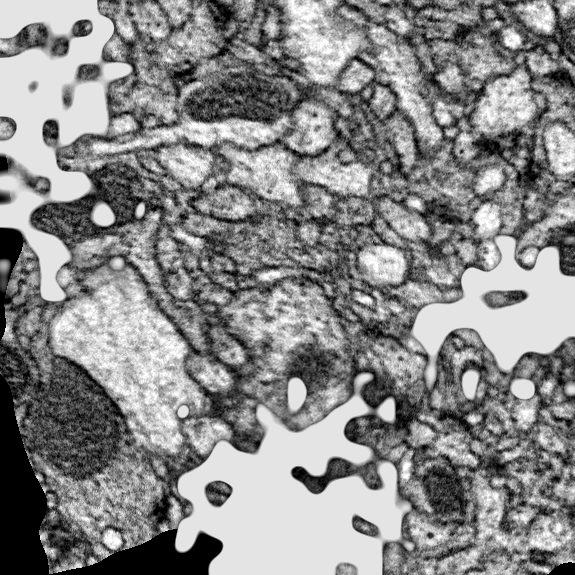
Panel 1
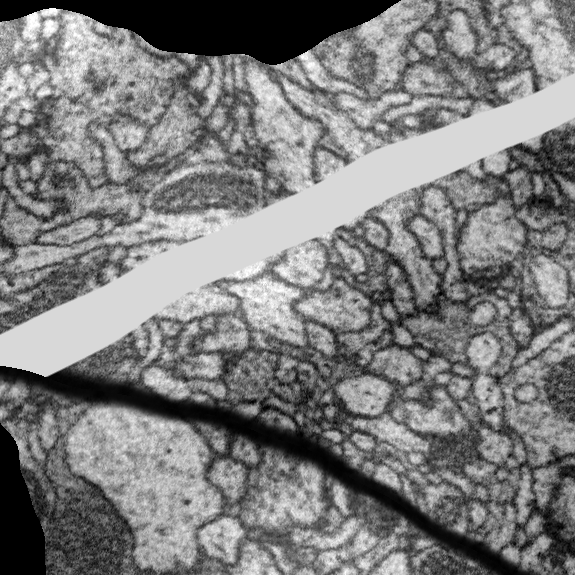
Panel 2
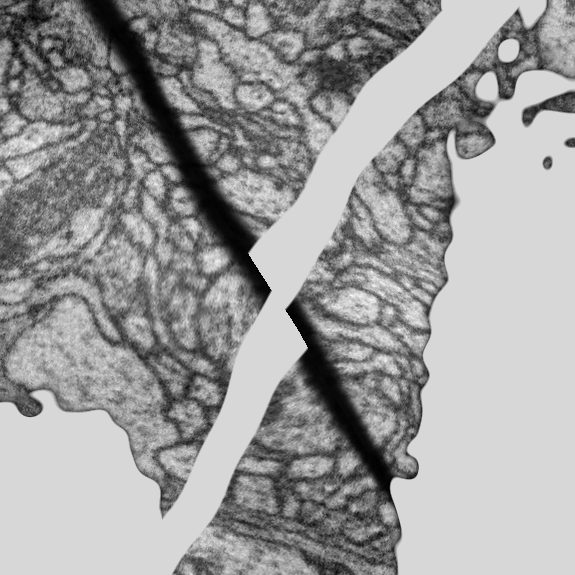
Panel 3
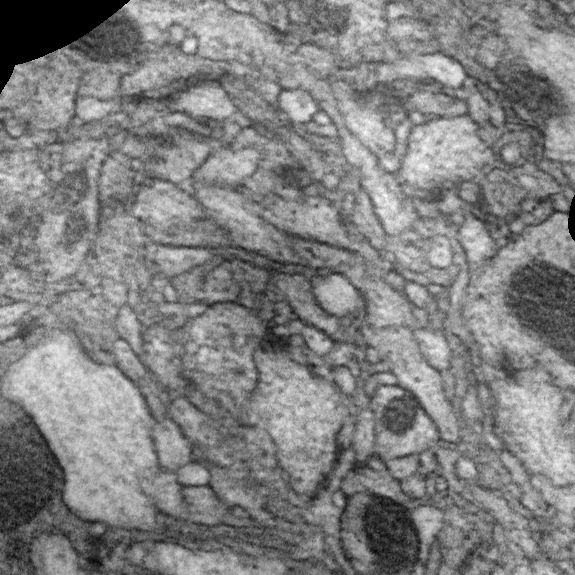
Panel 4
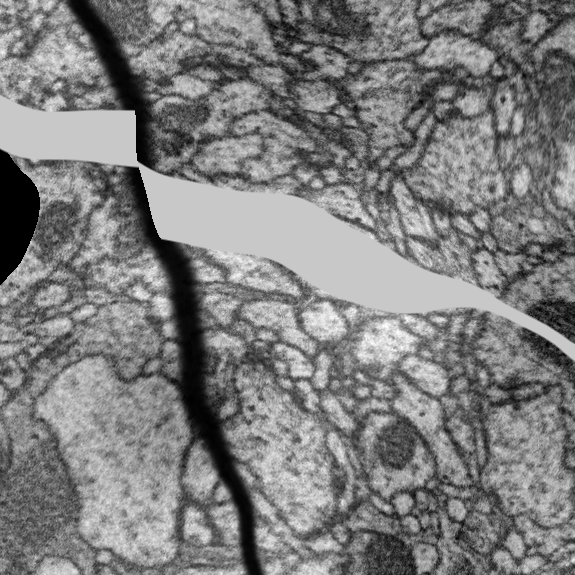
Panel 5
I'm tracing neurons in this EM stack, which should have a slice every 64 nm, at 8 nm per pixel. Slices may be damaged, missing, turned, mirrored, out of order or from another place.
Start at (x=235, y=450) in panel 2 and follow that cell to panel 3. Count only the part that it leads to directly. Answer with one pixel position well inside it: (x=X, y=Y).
(x=201, y=388)

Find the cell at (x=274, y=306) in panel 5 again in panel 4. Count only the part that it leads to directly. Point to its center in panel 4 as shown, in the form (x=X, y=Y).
(x=295, y=289)

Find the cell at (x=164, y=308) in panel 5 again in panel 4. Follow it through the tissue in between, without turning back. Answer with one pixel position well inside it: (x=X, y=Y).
(x=117, y=293)

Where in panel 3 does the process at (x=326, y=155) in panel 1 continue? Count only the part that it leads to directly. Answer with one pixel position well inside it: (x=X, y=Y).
(x=262, y=195)

